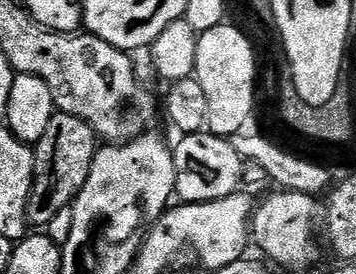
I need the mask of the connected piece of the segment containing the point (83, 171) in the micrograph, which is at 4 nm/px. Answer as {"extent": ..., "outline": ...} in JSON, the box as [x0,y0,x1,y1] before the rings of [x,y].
{"extent":[27,113,97,229],"outline":[[[55,113],[45,135],[33,147],[35,180],[27,206],[27,222],[32,228],[45,229],[57,213],[68,210],[81,193],[93,165],[97,150],[97,136],[81,117]]]}

